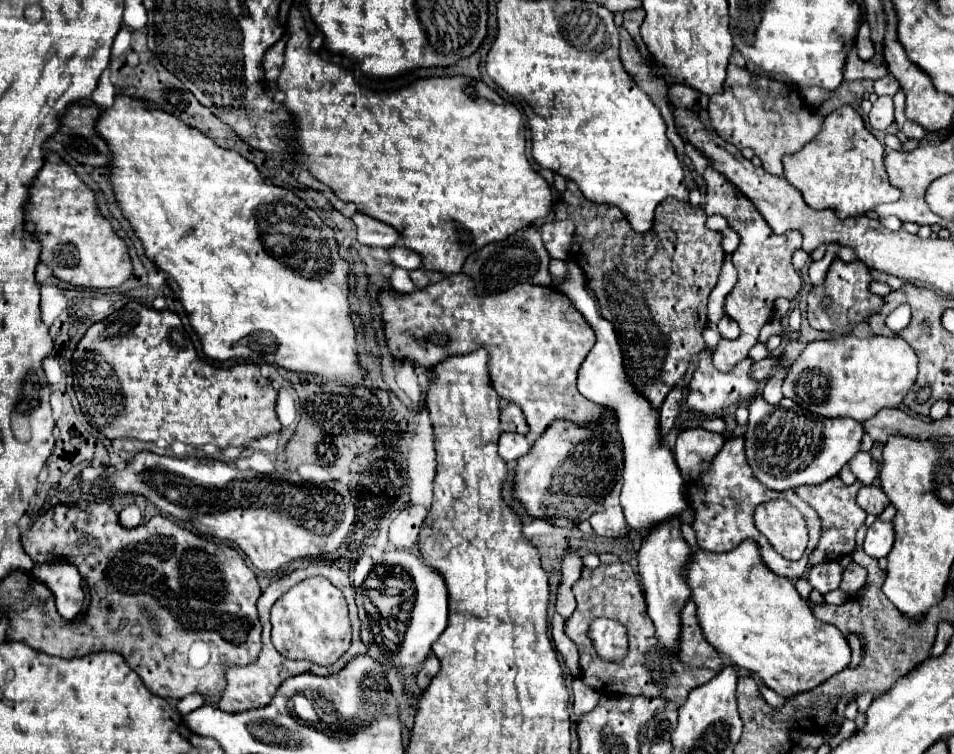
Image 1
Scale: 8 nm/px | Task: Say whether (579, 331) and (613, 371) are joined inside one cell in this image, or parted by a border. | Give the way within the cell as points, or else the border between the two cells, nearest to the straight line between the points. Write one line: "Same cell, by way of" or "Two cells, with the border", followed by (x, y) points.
Two cells, with the border (565, 295), (572, 302), (572, 305), (581, 312), (596, 336), (595, 345), (590, 349), (585, 361), (579, 368), (578, 389), (587, 400), (602, 407)

